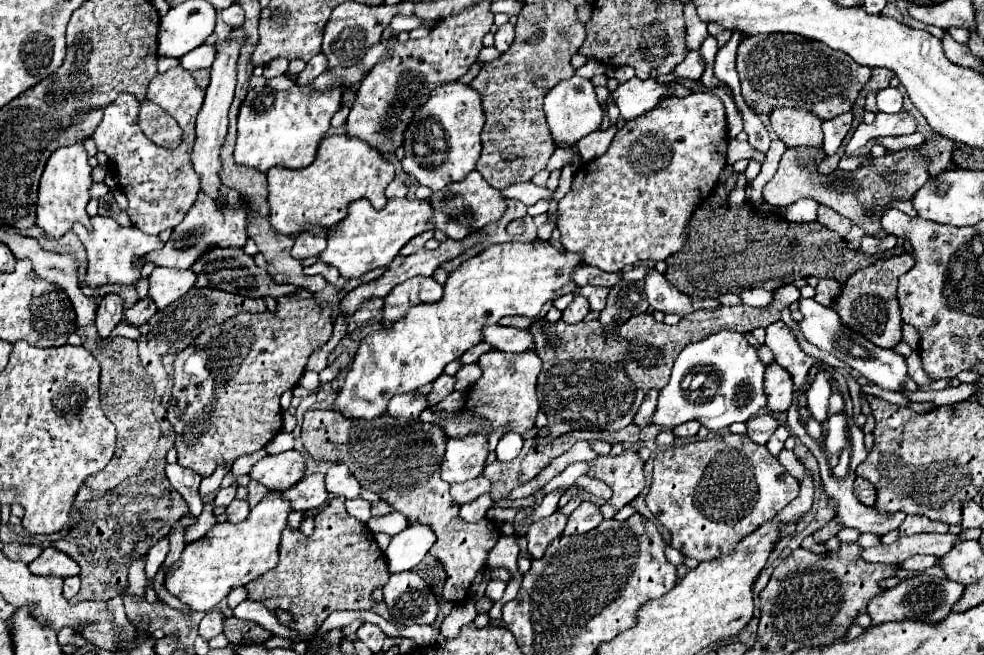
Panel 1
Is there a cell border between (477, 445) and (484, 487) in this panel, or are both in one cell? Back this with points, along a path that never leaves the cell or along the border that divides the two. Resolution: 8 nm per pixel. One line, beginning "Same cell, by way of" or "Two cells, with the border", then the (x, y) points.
Two cells, with the border (451, 485), (453, 483), (465, 482), (466, 480), (471, 480), (472, 478), (477, 478), (478, 476), (482, 475)

